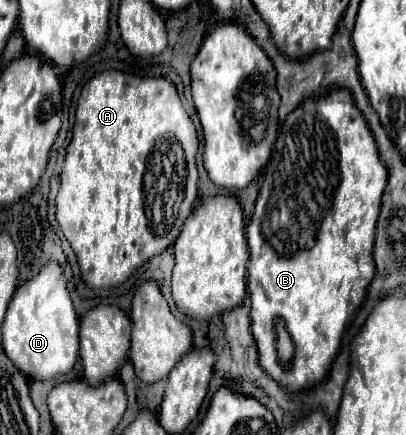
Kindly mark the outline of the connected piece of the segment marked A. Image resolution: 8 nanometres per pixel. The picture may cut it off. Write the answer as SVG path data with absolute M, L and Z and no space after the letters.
M103 71L89 79L75 111L73 139L61 171L57 221L77 255L81 277L89 287L113 287L149 257L175 243L197 199L197 131L181 107L175 85L165 77L135 77L123 71Z

